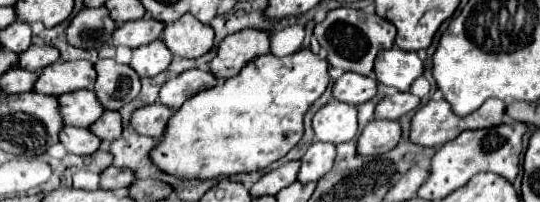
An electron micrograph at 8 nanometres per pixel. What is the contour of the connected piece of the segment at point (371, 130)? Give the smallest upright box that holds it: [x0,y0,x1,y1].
[358,119,402,155]

